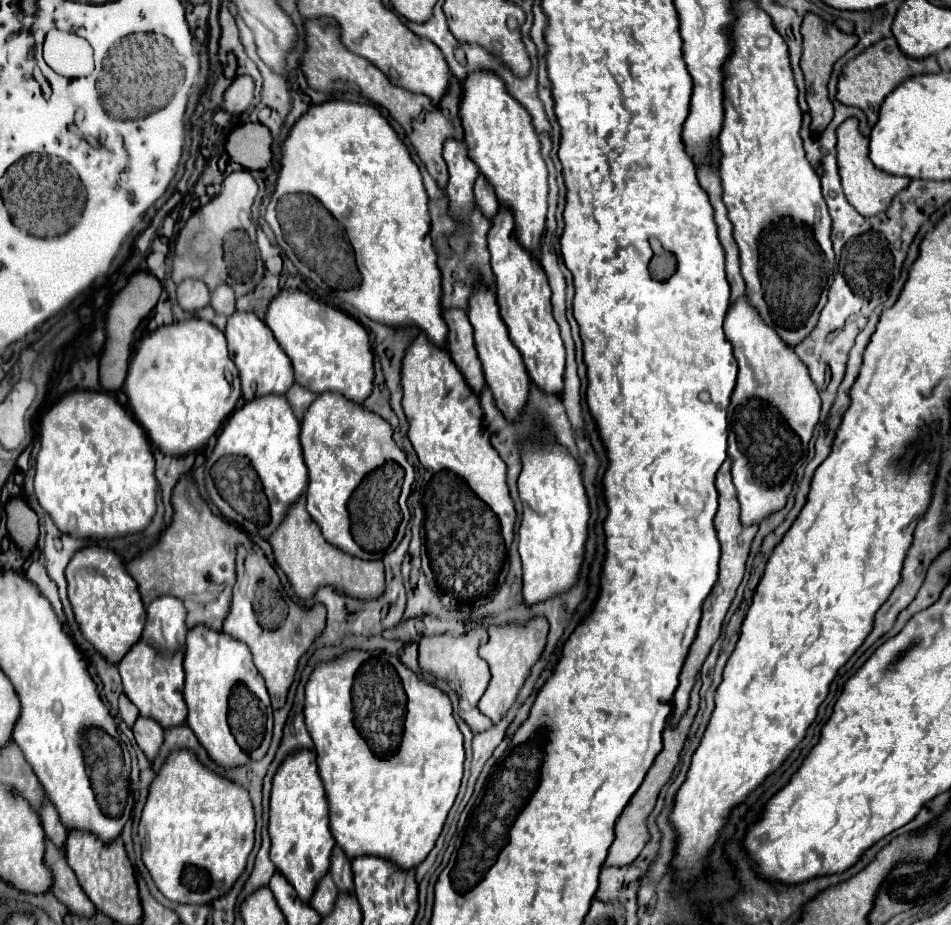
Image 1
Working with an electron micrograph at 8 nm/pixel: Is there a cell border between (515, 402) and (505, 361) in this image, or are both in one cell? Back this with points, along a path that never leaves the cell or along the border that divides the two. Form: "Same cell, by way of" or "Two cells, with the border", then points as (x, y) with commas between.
Same cell, by way of (508, 382)

